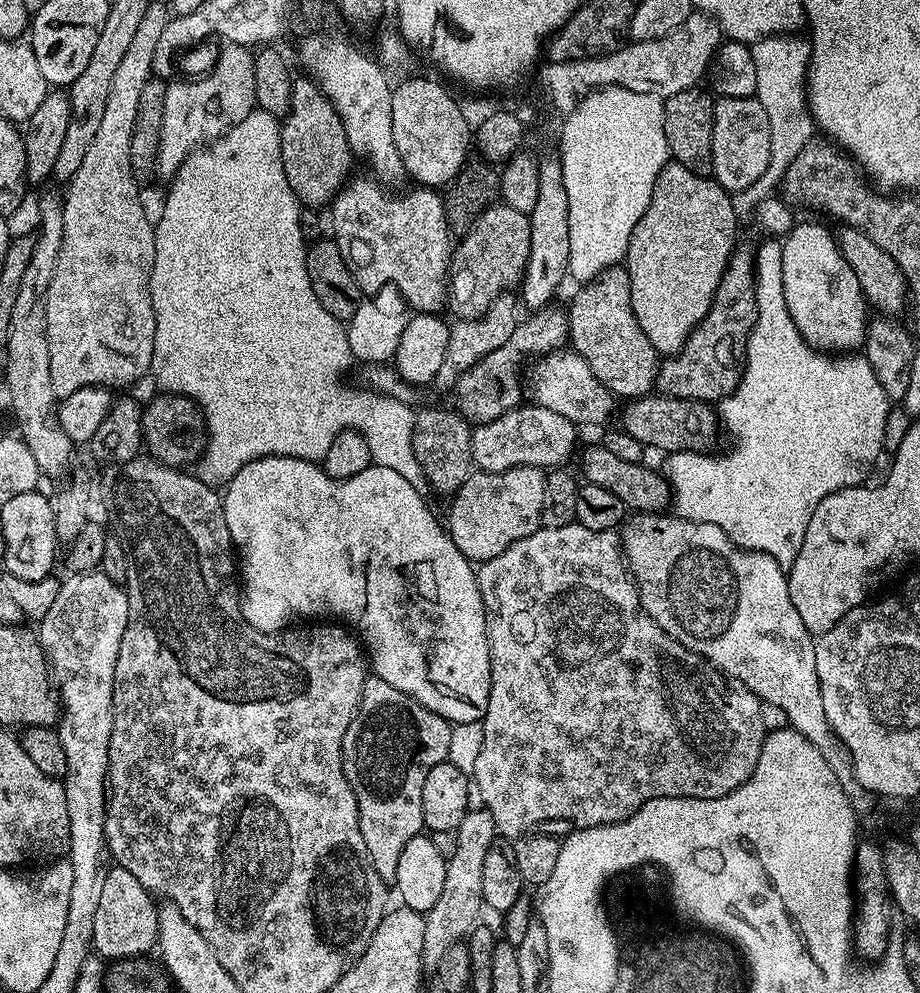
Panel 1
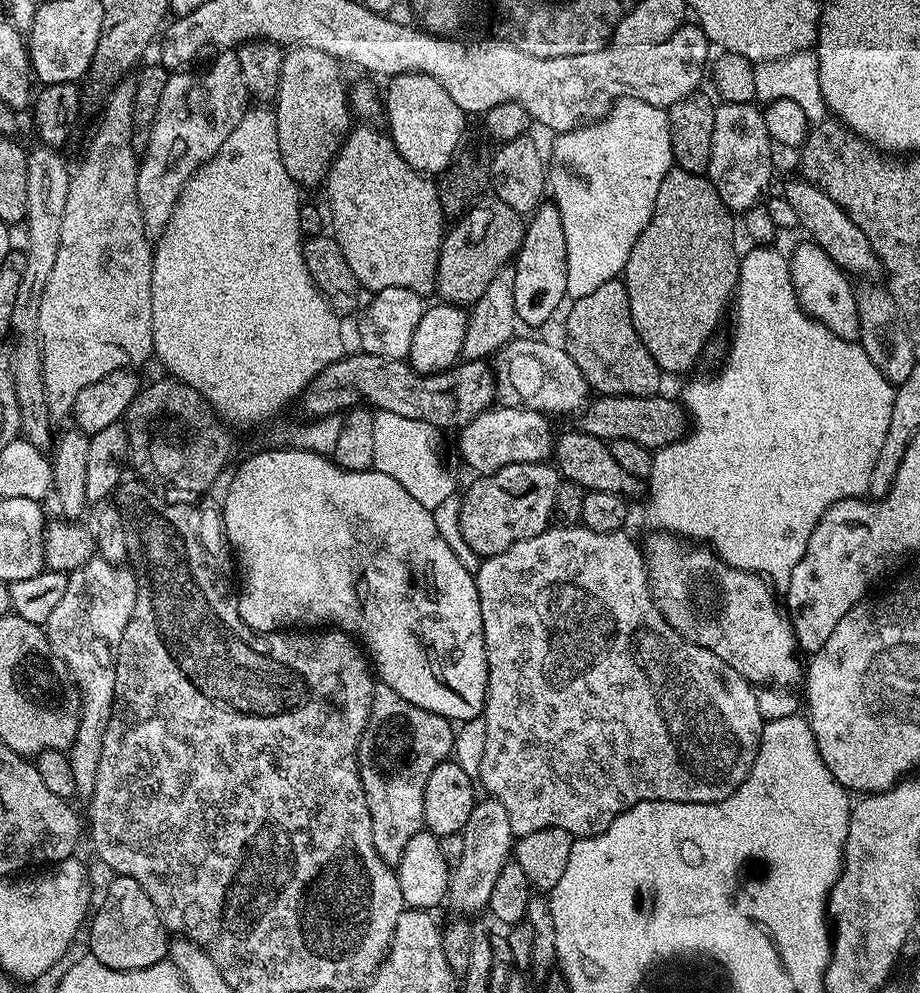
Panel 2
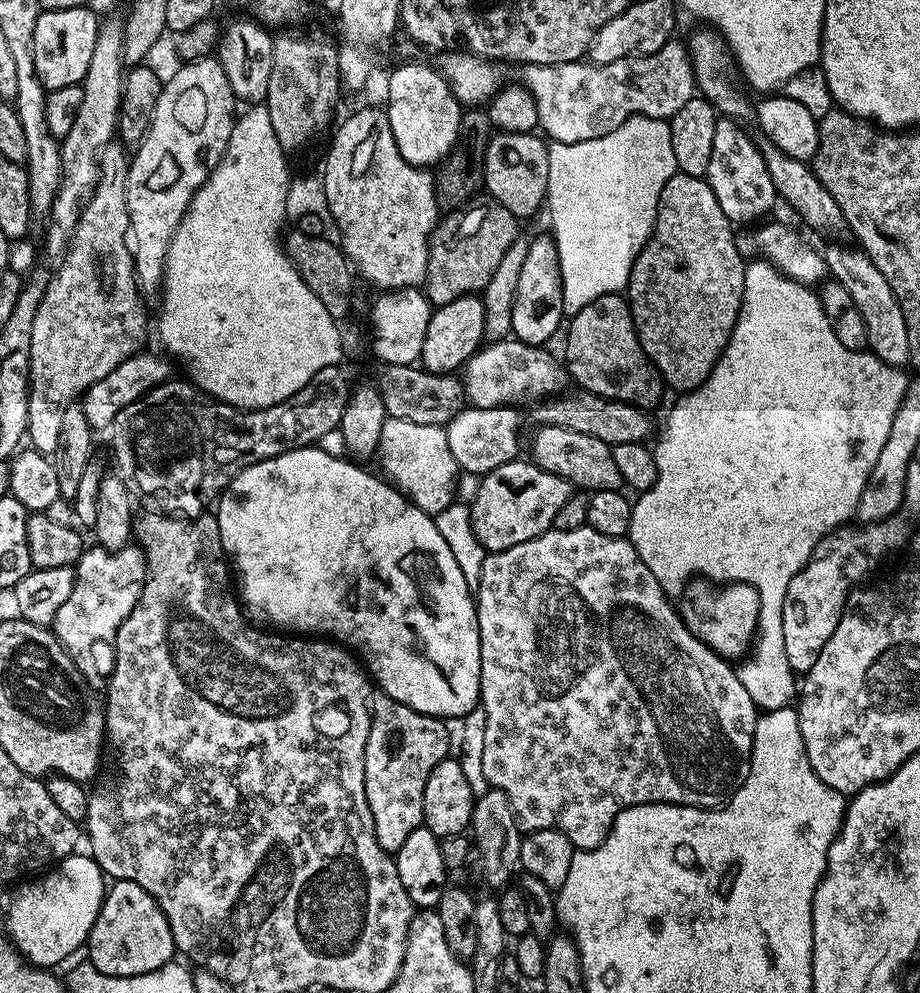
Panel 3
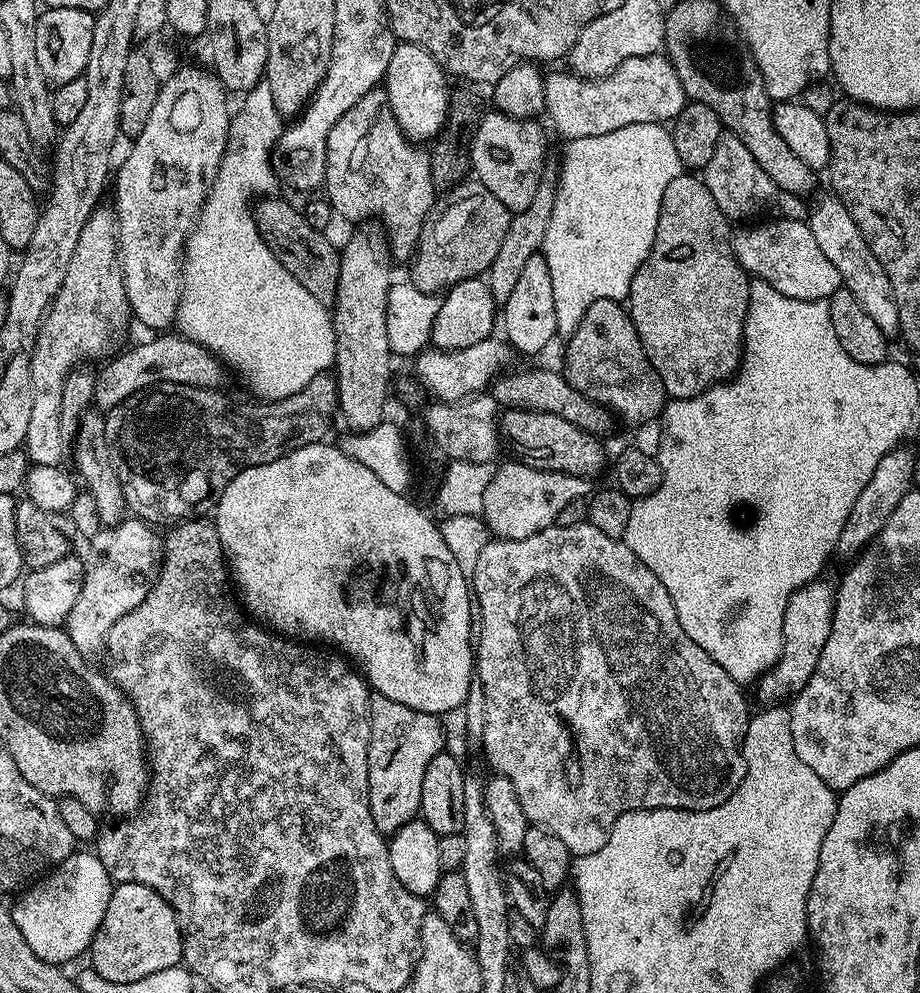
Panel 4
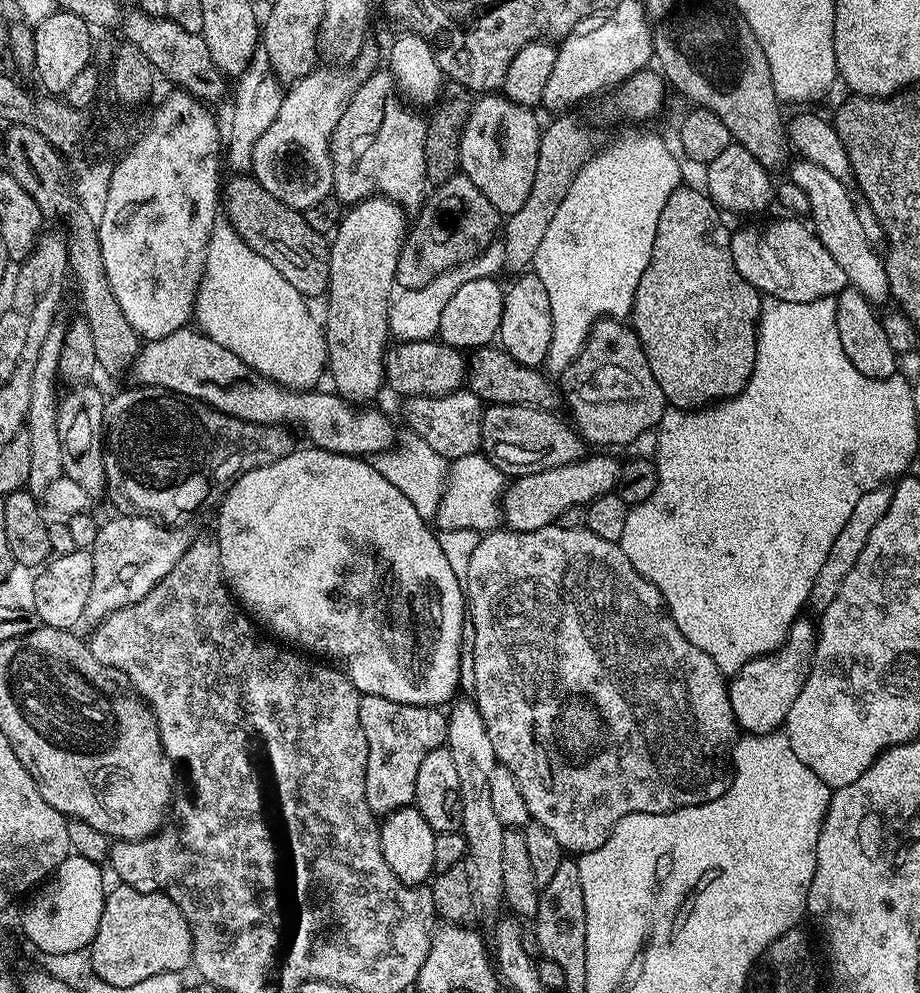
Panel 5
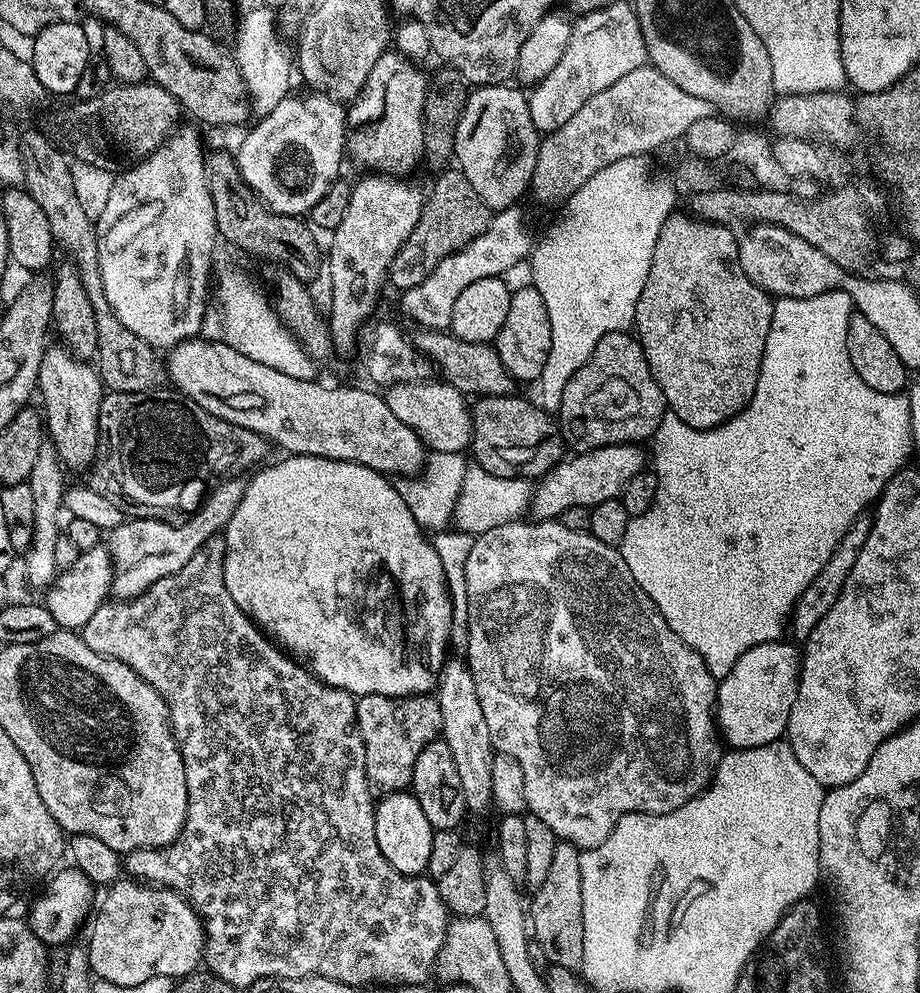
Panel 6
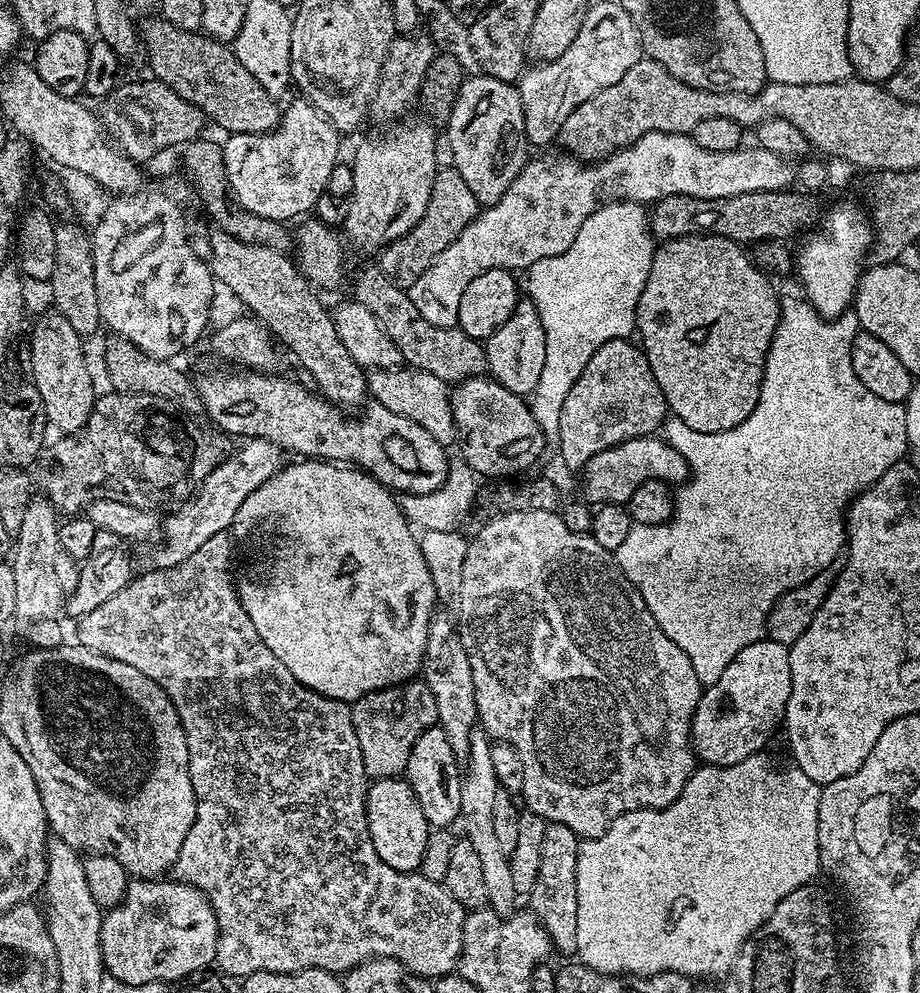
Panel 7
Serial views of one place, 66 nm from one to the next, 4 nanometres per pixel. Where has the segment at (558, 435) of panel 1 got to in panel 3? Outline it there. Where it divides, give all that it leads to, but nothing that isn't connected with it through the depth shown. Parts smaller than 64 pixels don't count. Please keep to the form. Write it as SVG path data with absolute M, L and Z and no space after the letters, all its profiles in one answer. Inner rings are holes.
M465 406L457 416L449 420L448 431L450 453L454 456L461 473L472 473L478 477L517 459L516 443L520 440L520 416L512 406L503 408L473 408Z

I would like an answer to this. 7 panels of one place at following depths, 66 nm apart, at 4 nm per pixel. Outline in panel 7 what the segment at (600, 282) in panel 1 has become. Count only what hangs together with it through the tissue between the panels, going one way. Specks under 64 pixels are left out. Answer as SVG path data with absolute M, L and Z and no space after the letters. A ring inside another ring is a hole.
M625 338L598 346L598 350L594 350L594 358L586 362L586 370L582 370L578 382L570 386L570 394L566 394L566 403L562 406L562 415L558 417L558 430L555 434L555 439L560 440L560 456L566 467L582 470L586 462L594 458L594 454L610 446L621 444L630 438L653 435L669 415L668 403L650 370L650 362L644 357L643 347L635 343L632 345L632 342Z

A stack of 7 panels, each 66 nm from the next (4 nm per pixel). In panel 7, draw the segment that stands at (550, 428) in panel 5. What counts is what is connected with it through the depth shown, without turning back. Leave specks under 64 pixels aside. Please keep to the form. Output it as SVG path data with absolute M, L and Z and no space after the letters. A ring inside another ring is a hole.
M487 375L462 381L450 395L460 444L458 456L475 470L477 477L512 476L526 471L539 458L542 433L525 397L506 390Z

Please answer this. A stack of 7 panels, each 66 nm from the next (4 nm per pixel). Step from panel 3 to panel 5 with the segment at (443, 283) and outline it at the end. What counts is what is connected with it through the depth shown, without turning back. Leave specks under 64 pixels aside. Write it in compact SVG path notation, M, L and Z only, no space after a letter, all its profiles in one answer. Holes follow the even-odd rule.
M457 174L444 184L435 185L434 192L437 192L437 196L429 195L425 199L418 212L420 217L411 221L404 237L404 245L400 251L396 271L396 283L401 289L424 288L430 282L434 282L434 278L438 278L438 274L451 268L457 268L467 260L473 260L483 248L489 248L493 244L501 231L500 212L494 210L494 206L490 206L490 198L486 198L486 194L482 194L482 190L478 190L478 186L474 186L474 182L470 182L470 178Z

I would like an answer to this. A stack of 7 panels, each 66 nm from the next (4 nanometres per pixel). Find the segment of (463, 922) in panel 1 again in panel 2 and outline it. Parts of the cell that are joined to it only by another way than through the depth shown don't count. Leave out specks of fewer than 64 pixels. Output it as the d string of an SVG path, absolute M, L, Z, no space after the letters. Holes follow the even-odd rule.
M491 798L477 799L462 833L462 858L448 877L447 907L452 907L456 914L483 913L490 902L490 889L498 878L500 867L509 863L513 852L514 837L506 808Z

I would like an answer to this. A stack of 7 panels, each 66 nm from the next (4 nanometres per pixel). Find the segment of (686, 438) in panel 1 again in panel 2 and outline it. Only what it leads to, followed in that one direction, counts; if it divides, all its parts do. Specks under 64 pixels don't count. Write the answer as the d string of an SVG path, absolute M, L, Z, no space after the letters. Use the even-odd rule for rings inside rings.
M664 394L655 396L602 396L597 395L588 407L579 413L579 431L611 442L630 438L649 450L665 448L684 437L690 427L690 416L679 399L667 400Z

